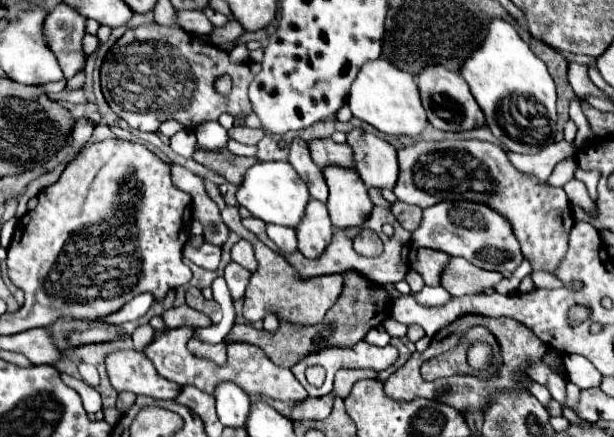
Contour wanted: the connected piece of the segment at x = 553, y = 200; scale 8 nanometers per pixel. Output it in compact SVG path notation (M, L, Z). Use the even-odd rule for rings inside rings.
M434 140L434 142L416 142L412 146L398 150L398 166L400 174L394 186L394 194L398 200L406 204L414 204L420 208L434 206L444 200L472 200L472 202L484 202L486 206L498 210L502 216L506 216L512 222L514 234L522 244L522 254L532 262L534 270L548 270L554 272L558 262L564 258L564 252L568 250L568 234L574 226L574 216L570 212L570 200L562 188L554 188L548 184L542 184L536 176L528 176L518 172L512 162L506 156L506 150L482 142L482 140Z

